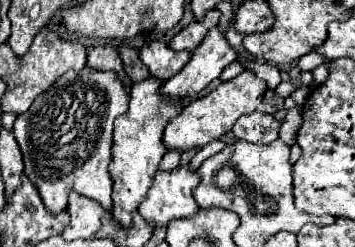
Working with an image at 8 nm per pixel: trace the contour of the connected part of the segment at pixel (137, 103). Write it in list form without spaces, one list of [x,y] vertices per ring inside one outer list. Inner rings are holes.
[[[146,78],[132,86],[130,94],[130,108],[126,114],[116,118],[114,124],[114,150],[112,150],[112,178],[114,178],[114,208],[112,218],[118,226],[132,226],[132,214],[142,204],[148,188],[152,186],[154,174],[158,172],[158,164],[166,154],[166,146],[162,144],[162,132],[166,124],[178,116],[182,110],[180,102],[164,100],[158,94],[162,86],[156,78]]]

